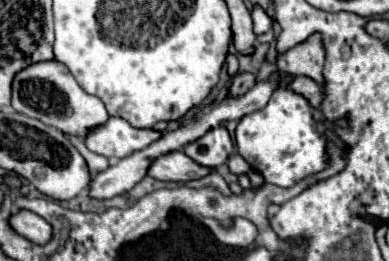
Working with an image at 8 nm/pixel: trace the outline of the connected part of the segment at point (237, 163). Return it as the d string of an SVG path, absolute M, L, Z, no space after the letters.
M232 155L230 161L228 161L228 167L232 173L236 175L242 175L242 173L248 173L250 171L250 165L240 157L240 155Z

